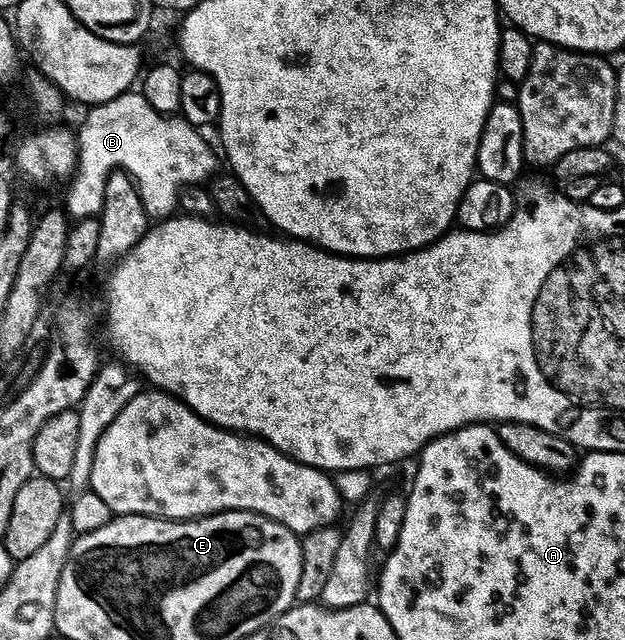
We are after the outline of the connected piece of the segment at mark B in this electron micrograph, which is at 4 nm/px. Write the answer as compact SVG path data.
M142 92L123 93L86 112L77 129L77 161L65 203L68 219L98 215L105 196L105 180L115 170L125 171L137 184L148 219L162 220L176 213L181 187L206 183L220 169L214 148L196 127L181 116L157 112Z

